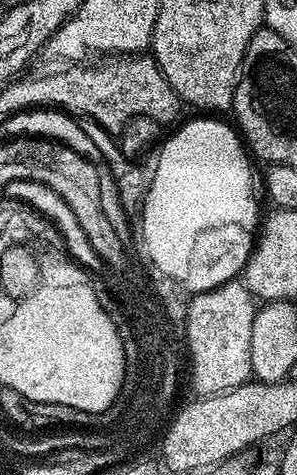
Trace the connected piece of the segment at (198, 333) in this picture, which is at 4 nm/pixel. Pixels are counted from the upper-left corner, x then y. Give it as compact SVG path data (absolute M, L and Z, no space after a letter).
M241 280L229 281L215 289L195 293L185 306L187 335L185 348L190 351L190 377L194 380L195 394L227 393L246 384L252 377L252 323L256 312L255 298L251 297Z

